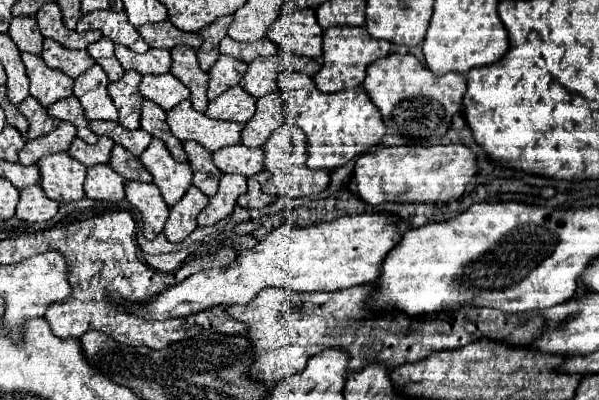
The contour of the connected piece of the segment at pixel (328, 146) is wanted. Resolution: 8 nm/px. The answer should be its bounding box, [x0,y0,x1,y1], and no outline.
[278,72,386,170]

